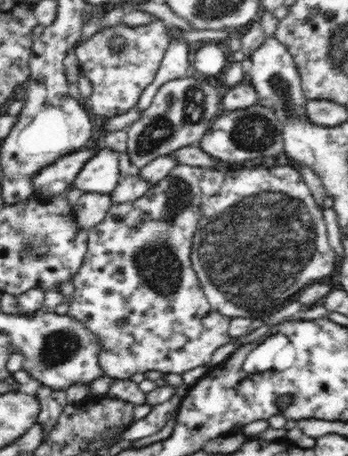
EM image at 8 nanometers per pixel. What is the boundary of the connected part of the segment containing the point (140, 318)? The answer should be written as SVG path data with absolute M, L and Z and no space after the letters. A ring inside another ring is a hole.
M178 163L177 166L171 170L170 174L163 178L160 182L151 186L150 190L146 192L145 197L135 200L128 206L116 205L113 203L105 218L96 226L92 226L88 230L88 238L86 242L85 258L82 259L81 266L78 267L77 274L73 274L72 283L74 286L74 293L70 298L70 309L67 315L75 318L81 323L93 336L97 337L99 364L103 369L105 375L111 378L119 378L128 380L133 374L139 372L145 373L149 370L157 370L163 374L183 374L187 370L193 370L197 366L208 366L211 362L211 356L217 348L221 348L223 344L233 341L232 336L229 334L230 319L227 316L219 314L213 310L205 296L202 289L200 278L197 276L196 271L192 267L192 240L201 218L201 203L204 199L200 188L204 168L199 166L189 166L185 163ZM128 208L137 208L142 210L147 216L147 220L139 222L136 226L128 226L125 224L125 215Z

